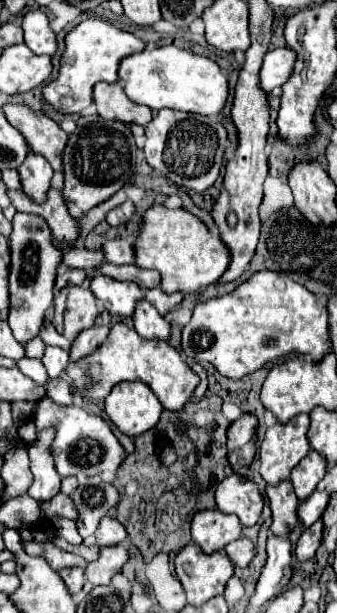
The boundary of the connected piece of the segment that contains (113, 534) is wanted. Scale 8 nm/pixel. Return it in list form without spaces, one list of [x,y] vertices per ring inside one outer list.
[[[103,517],[97,531],[95,531],[95,535],[93,535],[93,539],[86,539],[84,542],[88,546],[103,547],[103,545],[117,545],[125,539],[127,539],[125,527],[115,517]]]

